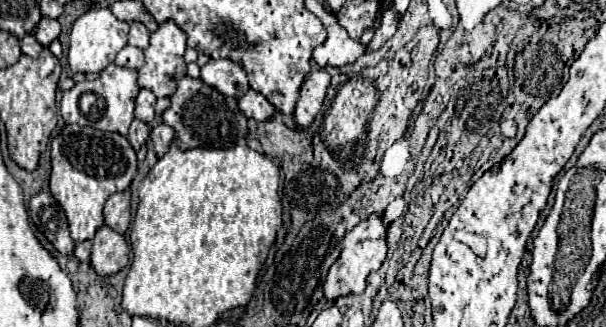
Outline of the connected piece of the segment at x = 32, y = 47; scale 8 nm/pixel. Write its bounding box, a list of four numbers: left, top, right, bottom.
[21,35,43,57]

